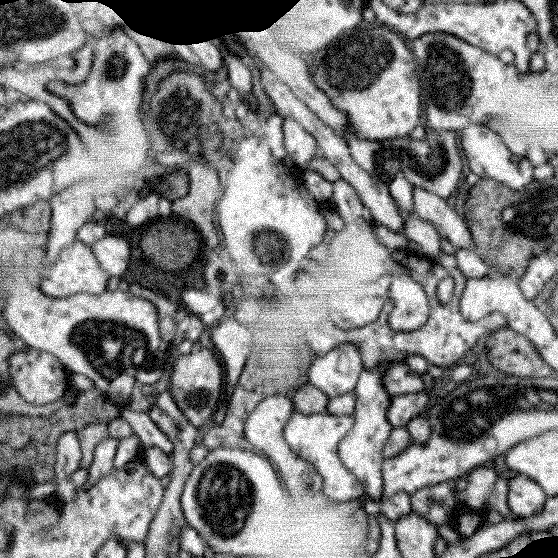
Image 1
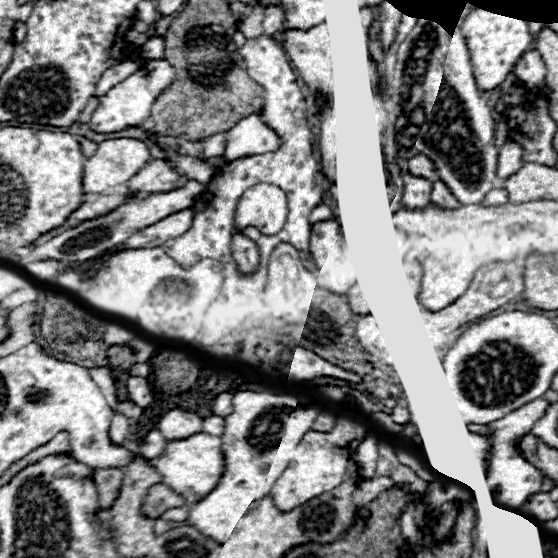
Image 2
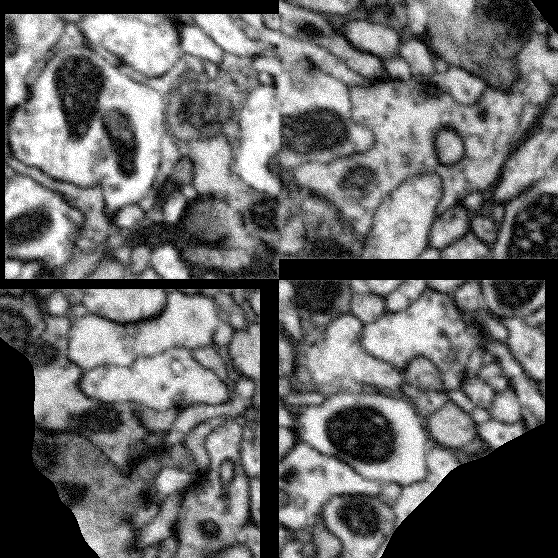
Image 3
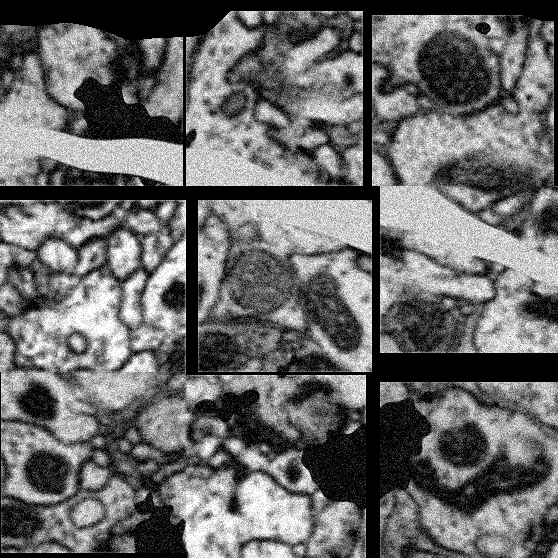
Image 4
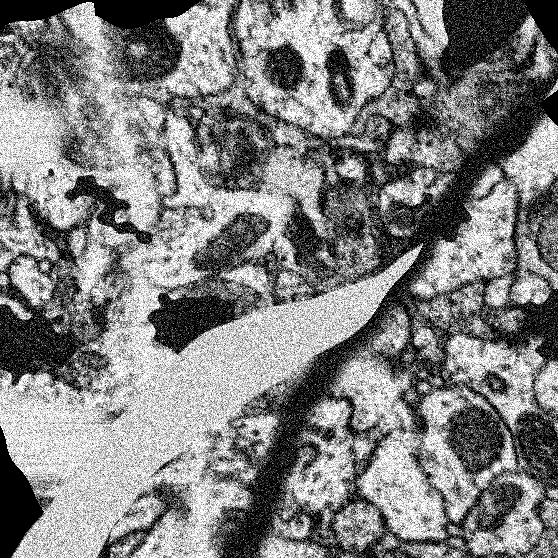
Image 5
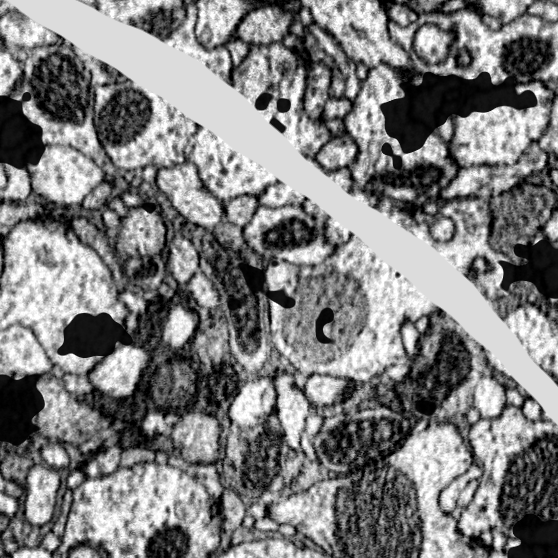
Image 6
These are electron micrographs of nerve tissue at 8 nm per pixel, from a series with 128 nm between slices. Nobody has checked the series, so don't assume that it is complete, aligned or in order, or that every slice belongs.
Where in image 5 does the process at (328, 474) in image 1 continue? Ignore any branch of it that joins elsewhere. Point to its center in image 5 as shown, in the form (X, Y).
(321, 421)

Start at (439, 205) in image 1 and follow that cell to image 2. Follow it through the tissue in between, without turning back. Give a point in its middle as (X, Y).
(156, 178)

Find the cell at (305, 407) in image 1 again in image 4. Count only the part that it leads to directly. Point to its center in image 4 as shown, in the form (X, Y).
(144, 340)

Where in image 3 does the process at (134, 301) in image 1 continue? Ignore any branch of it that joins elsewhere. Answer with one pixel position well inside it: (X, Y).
(189, 321)

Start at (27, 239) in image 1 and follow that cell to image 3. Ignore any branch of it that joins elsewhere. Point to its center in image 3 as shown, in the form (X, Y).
(41, 384)

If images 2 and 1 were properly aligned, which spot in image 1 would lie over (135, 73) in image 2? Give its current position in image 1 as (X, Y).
(508, 157)

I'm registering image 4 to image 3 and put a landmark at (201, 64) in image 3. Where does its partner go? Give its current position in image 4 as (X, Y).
(471, 304)

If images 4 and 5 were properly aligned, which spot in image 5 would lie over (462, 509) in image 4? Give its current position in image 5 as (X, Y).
(340, 49)

